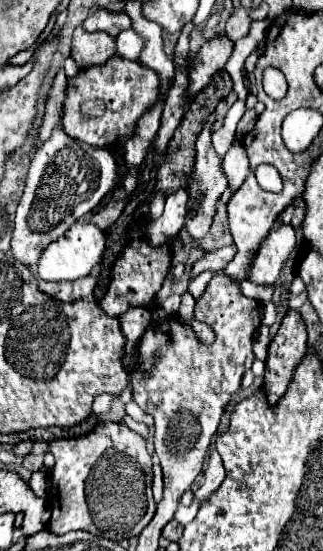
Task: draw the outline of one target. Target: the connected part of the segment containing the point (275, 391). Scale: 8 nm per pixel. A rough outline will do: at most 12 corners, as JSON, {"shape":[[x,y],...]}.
{"shape":[[288,309],[270,343],[264,387],[274,405],[306,355],[306,327]]}

